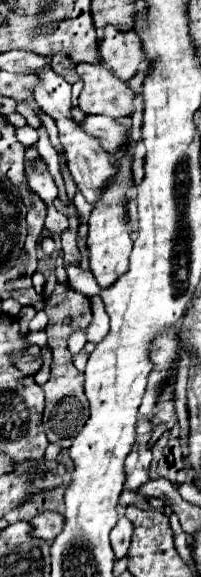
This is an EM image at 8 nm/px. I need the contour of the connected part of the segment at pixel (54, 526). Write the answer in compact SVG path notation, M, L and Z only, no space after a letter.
M43 512L31 520L31 536L53 540L63 528L63 516L57 512Z

